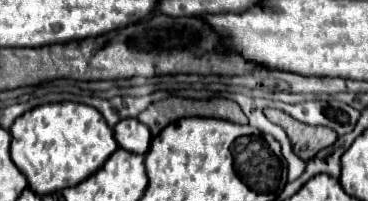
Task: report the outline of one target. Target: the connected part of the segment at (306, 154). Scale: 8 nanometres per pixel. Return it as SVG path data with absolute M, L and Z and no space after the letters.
M267 108L263 110L263 114L277 126L281 126L291 144L293 144L293 150L299 158L303 158L305 162L311 160L319 150L335 144L337 140L337 134L331 130L331 128L325 128L325 126L307 126L307 124L301 124L297 120L293 120L289 114L281 112L281 110L273 110L273 108Z

